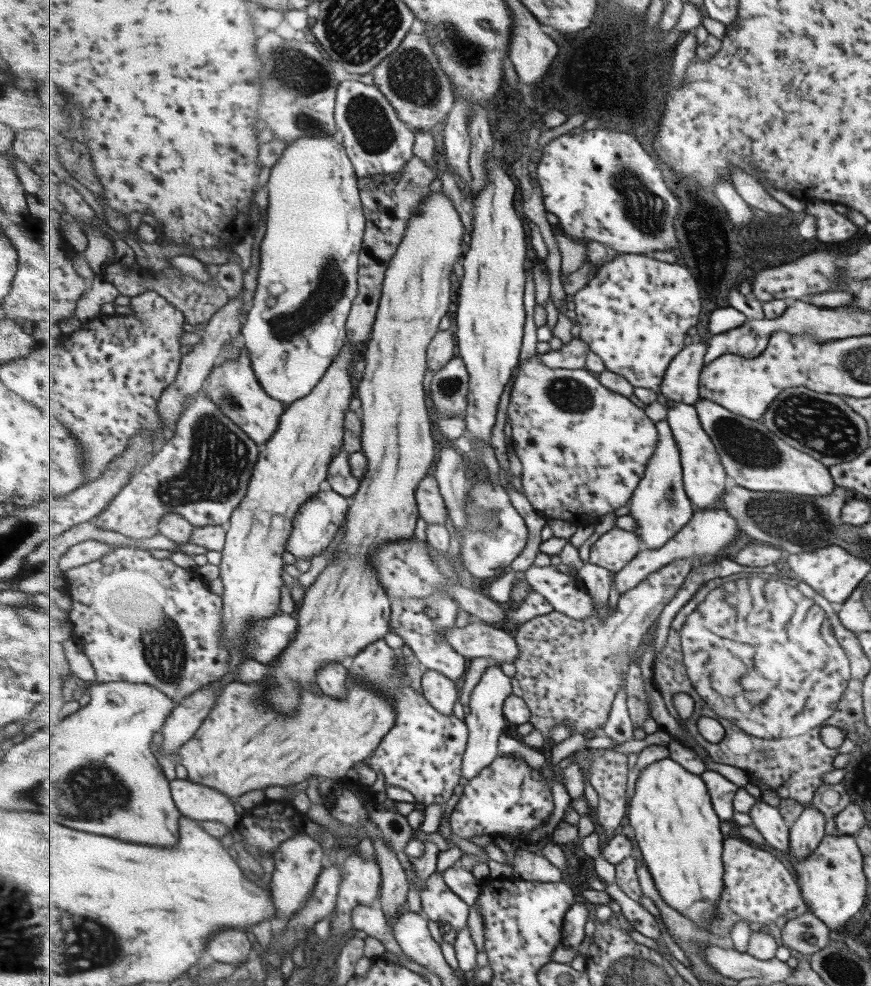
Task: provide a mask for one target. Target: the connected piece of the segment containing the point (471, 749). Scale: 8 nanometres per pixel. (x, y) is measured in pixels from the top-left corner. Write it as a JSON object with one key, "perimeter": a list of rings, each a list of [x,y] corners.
{"perimeter":[[[489,666],[483,673],[478,684],[470,694],[470,712],[465,715],[464,721],[469,728],[469,744],[463,757],[463,778],[467,783],[481,774],[501,754],[499,752],[499,738],[505,730],[504,714],[505,700],[513,695],[513,682],[501,667]]]}

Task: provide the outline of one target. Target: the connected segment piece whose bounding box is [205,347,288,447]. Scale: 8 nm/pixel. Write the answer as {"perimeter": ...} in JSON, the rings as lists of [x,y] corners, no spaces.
{"perimeter":[[[243,347],[237,360],[225,360],[213,368],[205,388],[207,395],[222,408],[223,413],[235,421],[258,445],[263,447],[278,431],[288,405],[267,393],[256,375],[250,353]]]}

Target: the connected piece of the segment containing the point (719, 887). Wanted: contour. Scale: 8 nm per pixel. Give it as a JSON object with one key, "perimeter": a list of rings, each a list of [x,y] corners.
{"perimeter":[[[668,756],[641,770],[635,784],[635,793],[634,798],[630,800],[628,820],[661,896],[665,898],[665,902],[671,904],[673,910],[683,912],[697,926],[709,930],[711,918],[715,918],[726,887],[723,852],[728,835],[723,834],[721,830],[722,820],[715,810],[706,781],[702,775],[689,772],[682,764]]]}

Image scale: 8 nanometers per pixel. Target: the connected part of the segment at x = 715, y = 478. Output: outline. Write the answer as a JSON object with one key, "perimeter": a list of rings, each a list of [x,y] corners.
{"perimeter":[[[678,403],[668,409],[667,420],[670,421],[679,451],[681,451],[684,484],[694,508],[703,508],[703,510],[713,508],[717,500],[722,500],[731,482],[714,440],[710,437],[710,433],[703,428],[698,409],[695,408],[695,405]]]}

